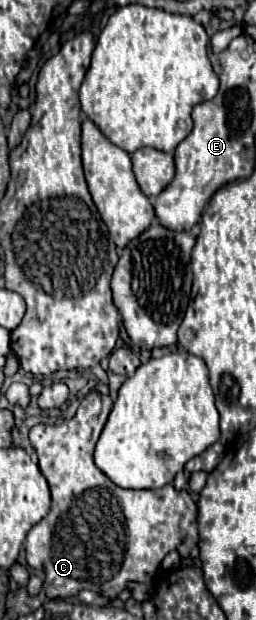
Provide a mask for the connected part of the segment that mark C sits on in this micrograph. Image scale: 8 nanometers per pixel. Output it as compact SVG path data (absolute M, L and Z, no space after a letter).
M89 392L71 420L57 426L35 424L29 430L29 440L39 456L39 468L51 488L51 512L29 530L25 556L27 564L43 576L43 590L49 598L73 598L85 588L107 598L117 598L131 580L149 584L167 552L181 550L185 554L197 546L197 504L187 490L175 490L173 484L157 490L121 490L95 466L93 448L111 406L109 396Z

